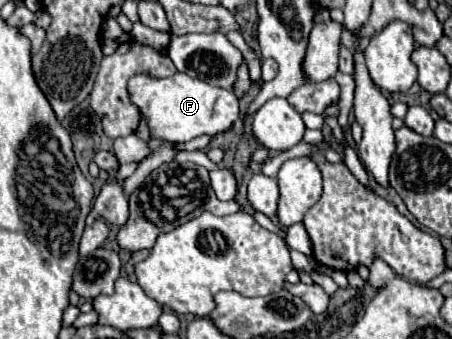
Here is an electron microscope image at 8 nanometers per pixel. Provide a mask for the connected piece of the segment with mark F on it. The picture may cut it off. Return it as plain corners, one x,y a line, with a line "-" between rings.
175,72
167,78
155,78
149,74
135,74
127,82
129,100
139,108
141,118
149,126
151,140
189,142
197,136
217,136
229,130
239,120
239,100
225,88
211,86
199,78
191,78
183,72

